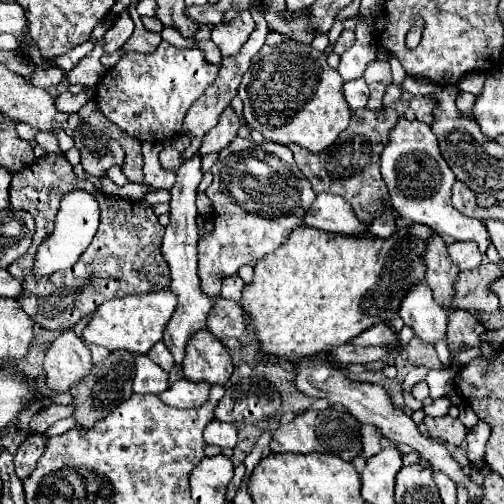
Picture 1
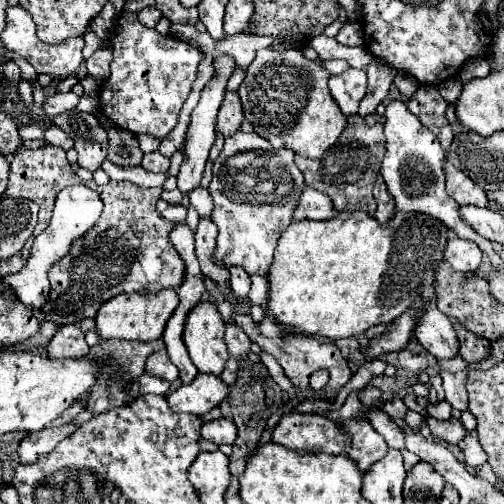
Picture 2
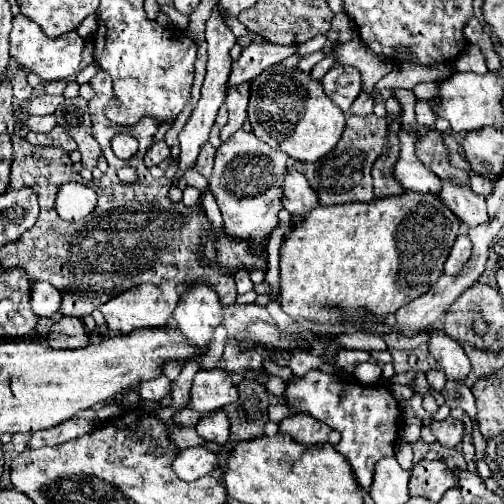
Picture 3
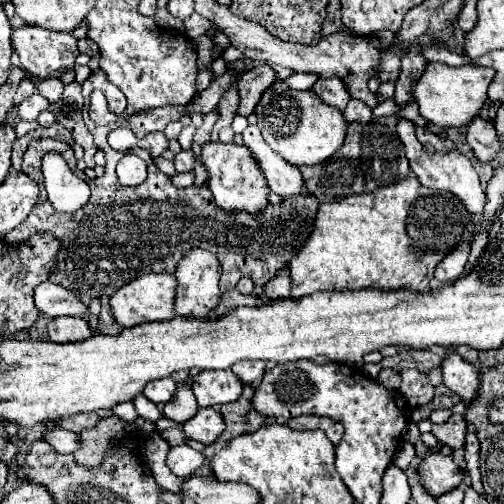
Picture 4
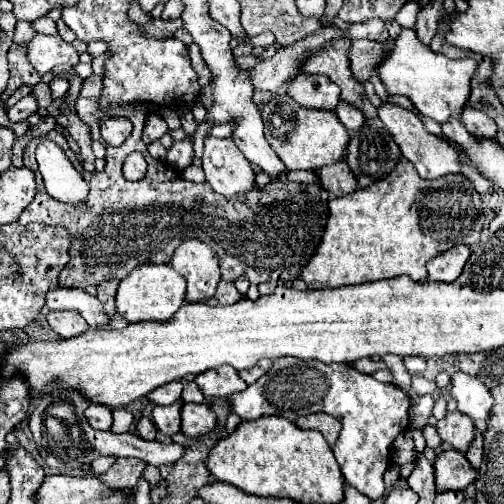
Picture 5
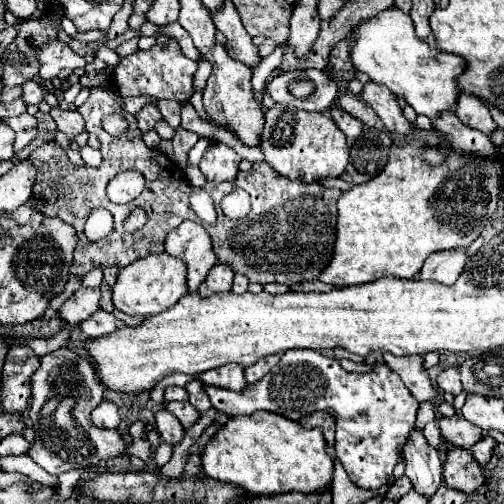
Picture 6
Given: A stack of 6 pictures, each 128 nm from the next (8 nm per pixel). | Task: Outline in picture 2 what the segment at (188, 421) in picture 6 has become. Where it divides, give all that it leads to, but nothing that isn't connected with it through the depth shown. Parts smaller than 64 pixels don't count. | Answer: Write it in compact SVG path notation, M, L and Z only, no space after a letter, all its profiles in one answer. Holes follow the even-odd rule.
M220 418L214 422L202 424L202 438L212 440L216 444L234 444L236 440L236 426L230 418Z

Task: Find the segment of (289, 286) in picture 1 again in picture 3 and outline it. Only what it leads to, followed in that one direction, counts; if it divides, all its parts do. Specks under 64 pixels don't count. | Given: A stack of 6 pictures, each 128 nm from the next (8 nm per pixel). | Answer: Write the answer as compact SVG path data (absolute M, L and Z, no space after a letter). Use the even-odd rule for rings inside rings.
M406 192L370 204L318 206L284 236L280 248L280 306L296 322L348 326L360 324L364 314L382 322L436 284L458 234L460 222L434 196Z

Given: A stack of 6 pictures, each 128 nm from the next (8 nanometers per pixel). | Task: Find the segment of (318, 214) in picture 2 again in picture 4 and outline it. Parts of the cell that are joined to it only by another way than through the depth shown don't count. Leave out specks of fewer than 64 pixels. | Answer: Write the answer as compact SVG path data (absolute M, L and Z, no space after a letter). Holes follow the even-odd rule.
M256 126L246 128L242 132L242 138L244 138L244 144L252 148L252 154L256 156L256 160L260 160L260 168L264 168L264 176L274 194L278 194L280 198L294 198L294 196L308 194L300 170L288 164L286 160L280 160L280 156L276 156L276 152L272 152L272 148L264 144L260 130Z

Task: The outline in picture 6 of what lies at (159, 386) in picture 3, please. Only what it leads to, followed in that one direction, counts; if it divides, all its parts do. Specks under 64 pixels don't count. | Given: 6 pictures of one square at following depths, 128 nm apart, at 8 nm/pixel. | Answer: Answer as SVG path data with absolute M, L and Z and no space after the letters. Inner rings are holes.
M168 386L164 392L164 402L174 402L174 400L188 400L188 392L182 386Z

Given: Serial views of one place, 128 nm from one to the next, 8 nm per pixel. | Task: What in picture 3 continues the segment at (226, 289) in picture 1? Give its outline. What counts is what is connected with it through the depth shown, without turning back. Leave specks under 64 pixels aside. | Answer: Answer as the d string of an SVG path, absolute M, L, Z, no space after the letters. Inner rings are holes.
M210 189L201 194L200 200L205 209L207 218L211 222L212 232L214 236L216 236L223 229L223 219ZM238 270L236 276L234 276L234 282L236 282L236 292L238 294L246 294L246 292L252 290L252 280L250 280L250 276L248 276L246 270L244 272Z

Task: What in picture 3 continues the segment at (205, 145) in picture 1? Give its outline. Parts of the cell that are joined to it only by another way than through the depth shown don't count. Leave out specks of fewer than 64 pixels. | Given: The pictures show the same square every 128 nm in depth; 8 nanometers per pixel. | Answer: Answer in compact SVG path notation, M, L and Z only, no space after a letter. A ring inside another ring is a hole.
M248 82L232 86L226 96L228 108L228 124L222 128L222 138L232 136L232 132L240 130L246 122L246 108L248 108Z

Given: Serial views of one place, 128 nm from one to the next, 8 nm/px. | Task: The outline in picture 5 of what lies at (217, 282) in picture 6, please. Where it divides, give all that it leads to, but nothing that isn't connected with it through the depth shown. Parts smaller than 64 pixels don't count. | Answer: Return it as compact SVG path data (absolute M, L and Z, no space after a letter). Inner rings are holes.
M220 282L216 296L212 296L212 300L206 300L208 306L226 306L226 304L236 304L242 298L242 294L236 290L236 286L232 282Z

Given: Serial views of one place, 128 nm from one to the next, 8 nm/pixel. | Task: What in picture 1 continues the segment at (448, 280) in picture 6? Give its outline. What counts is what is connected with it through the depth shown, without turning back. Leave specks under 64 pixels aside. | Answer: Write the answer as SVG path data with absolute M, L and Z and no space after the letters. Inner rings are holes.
M452 242L448 246L448 254L460 270L474 270L480 266L480 260L482 260L478 246L472 242Z

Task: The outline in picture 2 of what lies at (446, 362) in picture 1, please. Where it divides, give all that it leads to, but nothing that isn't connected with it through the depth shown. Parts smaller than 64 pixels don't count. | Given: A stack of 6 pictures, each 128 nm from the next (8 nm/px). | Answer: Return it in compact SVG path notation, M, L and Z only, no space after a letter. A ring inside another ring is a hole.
M440 372L444 380L444 390L446 390L446 400L452 404L456 410L466 410L468 408L468 394L466 394L466 372Z

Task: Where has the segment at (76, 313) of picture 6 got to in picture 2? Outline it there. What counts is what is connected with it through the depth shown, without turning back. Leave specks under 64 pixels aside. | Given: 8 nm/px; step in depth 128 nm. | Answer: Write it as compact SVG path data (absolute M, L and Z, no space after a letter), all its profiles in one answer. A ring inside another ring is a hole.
M66 324L58 328L56 336L48 344L48 358L52 360L66 360L66 358L84 358L88 354L88 344L84 340L84 332L74 326Z

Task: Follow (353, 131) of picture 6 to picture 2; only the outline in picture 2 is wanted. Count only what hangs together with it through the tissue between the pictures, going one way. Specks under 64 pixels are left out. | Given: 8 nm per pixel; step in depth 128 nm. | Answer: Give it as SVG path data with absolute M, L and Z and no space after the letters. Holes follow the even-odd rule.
M372 58L368 66L368 92L358 108L360 116L368 116L376 112L376 106L388 96L394 76L396 76L396 70L392 66L388 66L384 60Z

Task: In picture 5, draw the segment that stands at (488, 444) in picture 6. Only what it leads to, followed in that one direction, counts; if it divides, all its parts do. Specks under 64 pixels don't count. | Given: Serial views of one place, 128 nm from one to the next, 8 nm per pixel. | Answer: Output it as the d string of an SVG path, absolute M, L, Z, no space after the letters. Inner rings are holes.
M476 434L476 438L472 440L470 448L466 450L466 458L468 458L468 462L472 464L474 470L480 470L482 463L482 436L480 434Z

